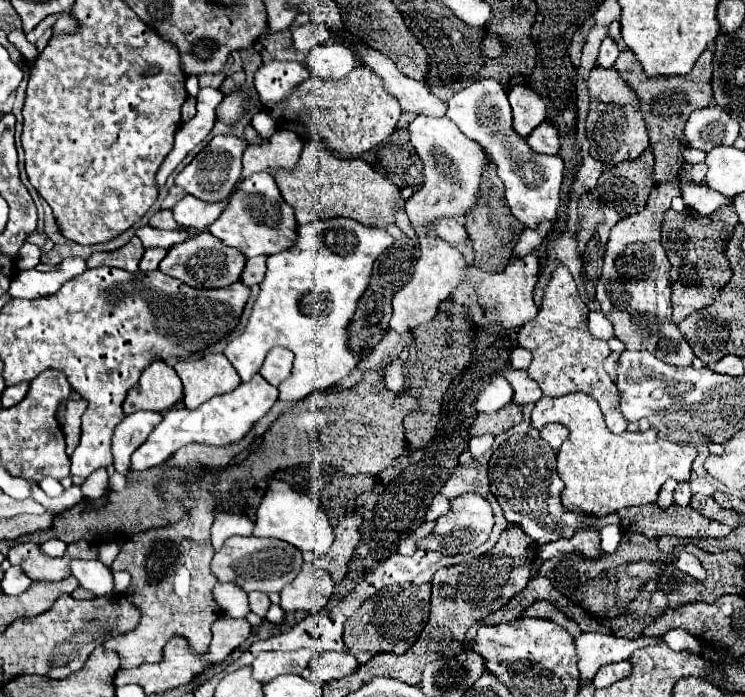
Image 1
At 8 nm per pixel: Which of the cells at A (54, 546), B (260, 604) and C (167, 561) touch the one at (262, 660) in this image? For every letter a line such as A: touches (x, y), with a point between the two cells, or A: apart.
A: apart
B: apart
C: apart

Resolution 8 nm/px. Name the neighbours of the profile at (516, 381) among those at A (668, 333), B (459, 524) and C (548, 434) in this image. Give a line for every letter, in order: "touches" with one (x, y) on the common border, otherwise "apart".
A: apart
B: apart
C: apart

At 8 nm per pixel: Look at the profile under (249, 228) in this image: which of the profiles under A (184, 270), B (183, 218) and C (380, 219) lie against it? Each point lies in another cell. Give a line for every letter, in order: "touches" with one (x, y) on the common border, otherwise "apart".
A: touches (227, 245)
B: touches (219, 215)
C: touches (284, 200)

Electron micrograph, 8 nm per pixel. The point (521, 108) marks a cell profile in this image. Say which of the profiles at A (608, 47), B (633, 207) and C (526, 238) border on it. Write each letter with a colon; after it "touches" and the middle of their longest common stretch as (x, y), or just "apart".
A: apart
B: apart
C: apart

